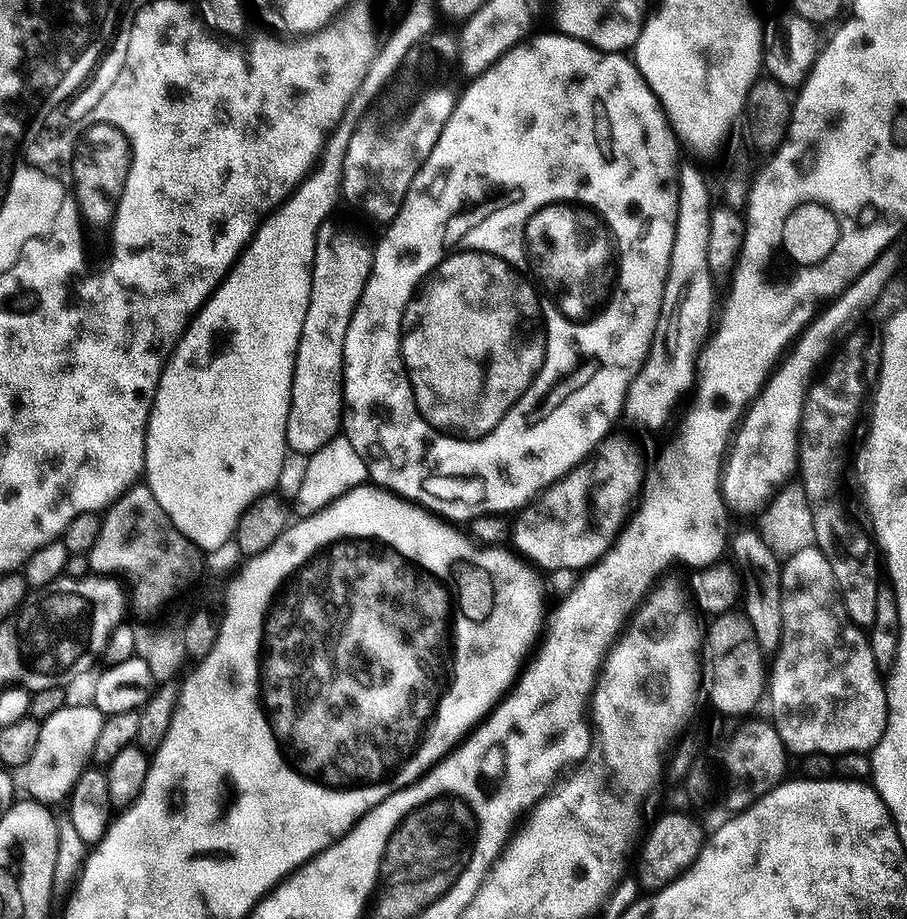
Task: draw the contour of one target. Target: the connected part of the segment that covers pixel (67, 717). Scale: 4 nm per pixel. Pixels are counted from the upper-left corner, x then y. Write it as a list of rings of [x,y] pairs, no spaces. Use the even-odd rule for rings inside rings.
[[[68,702],[63,708],[54,710],[50,718],[40,721],[38,743],[34,746],[34,754],[26,758],[18,776],[23,795],[27,799],[49,806],[56,806],[59,800],[60,803],[67,801],[78,778],[84,769],[89,767],[94,742],[102,730],[104,718],[105,713],[99,712],[91,702],[85,702],[85,704]]]

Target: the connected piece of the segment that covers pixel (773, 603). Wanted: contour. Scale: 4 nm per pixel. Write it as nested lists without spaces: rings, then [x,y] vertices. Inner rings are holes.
[[[744,528],[731,535],[728,548],[731,559],[741,578],[742,611],[754,627],[759,645],[765,653],[775,653],[781,642],[782,606],[781,606],[781,576],[782,567],[779,556],[764,542],[759,531]]]

